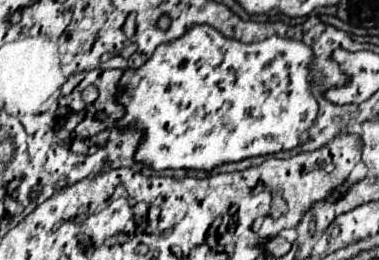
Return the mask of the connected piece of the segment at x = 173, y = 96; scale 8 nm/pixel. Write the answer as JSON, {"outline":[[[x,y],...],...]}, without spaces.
{"outline":[[[192,25],[182,37],[170,41],[170,43],[162,43],[156,47],[154,55],[138,69],[126,69],[118,89],[120,93],[116,95],[116,103],[120,103],[126,113],[118,119],[118,127],[120,129],[138,129],[142,131],[142,141],[136,149],[134,159],[138,163],[144,163],[156,171],[160,169],[202,169],[202,171],[212,171],[224,163],[230,161],[242,161],[248,157],[258,157],[258,155],[274,155],[280,151],[290,151],[294,147],[298,147],[302,141],[308,141],[308,129],[314,125],[316,117],[318,117],[318,101],[312,95],[310,89],[310,65],[314,61],[314,51],[300,43],[300,41],[288,41],[282,39],[280,35],[272,35],[264,41],[256,41],[256,43],[240,43],[236,39],[228,39],[224,37],[218,29],[210,27],[210,25]]]}

